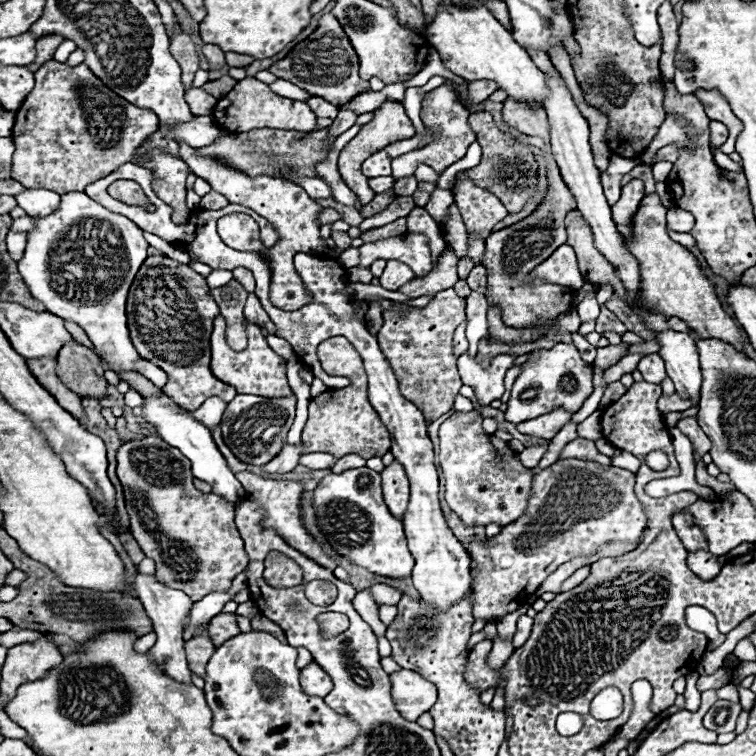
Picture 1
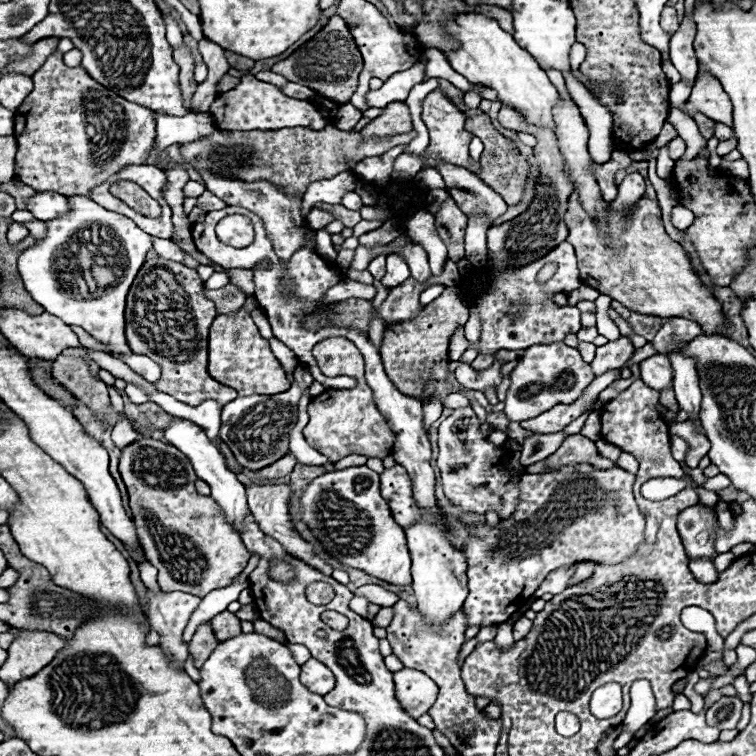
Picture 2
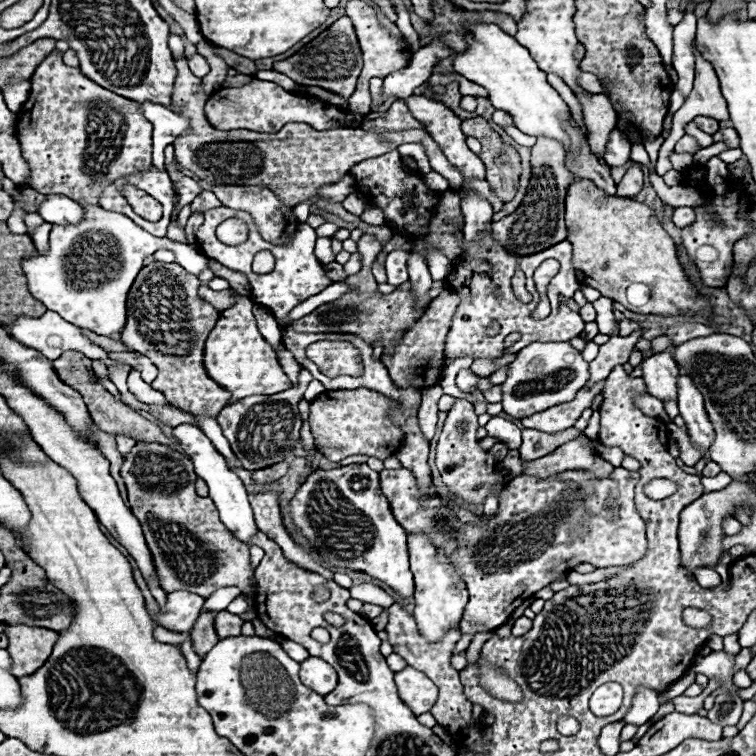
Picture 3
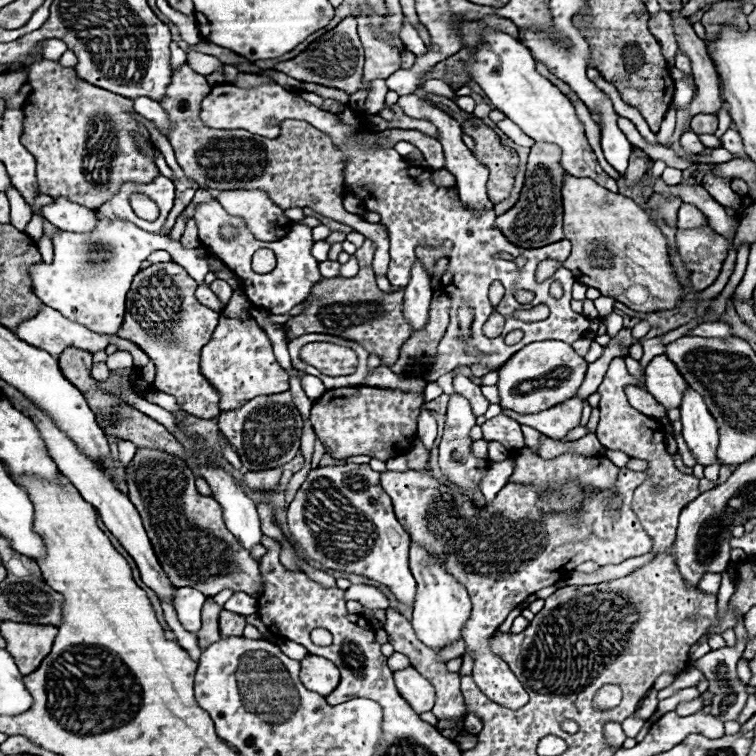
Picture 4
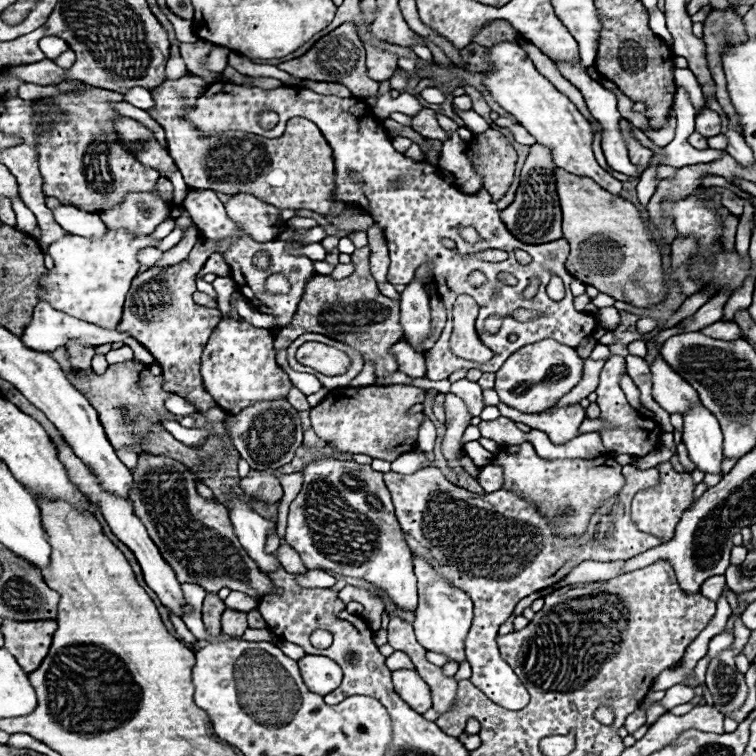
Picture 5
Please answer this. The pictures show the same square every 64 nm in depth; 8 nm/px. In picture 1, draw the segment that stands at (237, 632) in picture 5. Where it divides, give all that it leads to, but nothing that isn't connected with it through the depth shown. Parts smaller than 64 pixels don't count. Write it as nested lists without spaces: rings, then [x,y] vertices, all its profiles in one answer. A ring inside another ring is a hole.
[[[218,614],[214,616],[214,620],[208,624],[208,634],[212,638],[212,644],[218,648],[220,644],[224,644],[224,640],[228,640],[228,636],[236,636],[236,632],[240,632],[234,614]]]

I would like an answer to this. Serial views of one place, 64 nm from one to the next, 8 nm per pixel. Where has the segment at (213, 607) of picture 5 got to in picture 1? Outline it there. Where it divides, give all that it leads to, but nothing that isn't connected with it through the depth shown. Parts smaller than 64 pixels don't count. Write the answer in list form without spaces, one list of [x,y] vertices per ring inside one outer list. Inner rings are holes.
[[[204,630],[200,636],[188,640],[188,642],[184,644],[184,650],[186,650],[186,658],[188,658],[190,670],[192,670],[196,676],[204,678],[204,674],[206,674],[206,664],[208,664],[212,652],[216,650],[214,644],[212,644],[212,640],[210,640],[210,636],[208,636],[208,632]]]

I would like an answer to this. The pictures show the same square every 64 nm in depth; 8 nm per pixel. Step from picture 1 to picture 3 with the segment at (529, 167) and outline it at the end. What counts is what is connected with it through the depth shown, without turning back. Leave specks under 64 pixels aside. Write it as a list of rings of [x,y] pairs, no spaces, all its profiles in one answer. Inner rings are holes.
[[[482,116],[464,120],[462,132],[482,142],[482,152],[478,156],[486,164],[486,180],[500,200],[510,202],[518,192],[522,174],[518,152],[510,144],[506,144]]]

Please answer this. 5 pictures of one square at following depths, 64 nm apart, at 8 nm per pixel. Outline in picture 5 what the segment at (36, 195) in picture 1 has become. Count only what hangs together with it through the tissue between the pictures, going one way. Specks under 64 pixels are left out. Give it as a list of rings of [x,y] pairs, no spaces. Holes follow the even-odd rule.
[[[60,204],[58,208],[52,208],[52,216],[68,234],[92,238],[92,236],[104,236],[106,232],[106,226],[100,222],[96,212],[84,212],[78,206]]]

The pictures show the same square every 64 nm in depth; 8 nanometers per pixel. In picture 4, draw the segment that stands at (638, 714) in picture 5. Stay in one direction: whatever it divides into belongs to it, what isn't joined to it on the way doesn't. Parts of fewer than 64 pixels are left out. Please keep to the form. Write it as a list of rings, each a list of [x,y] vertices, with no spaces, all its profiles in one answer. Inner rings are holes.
[[[626,718],[626,720],[622,722],[622,728],[624,728],[624,734],[626,734],[626,738],[634,738],[634,736],[636,736],[636,734],[640,732],[642,724],[644,724],[644,720],[636,720],[636,718]]]

